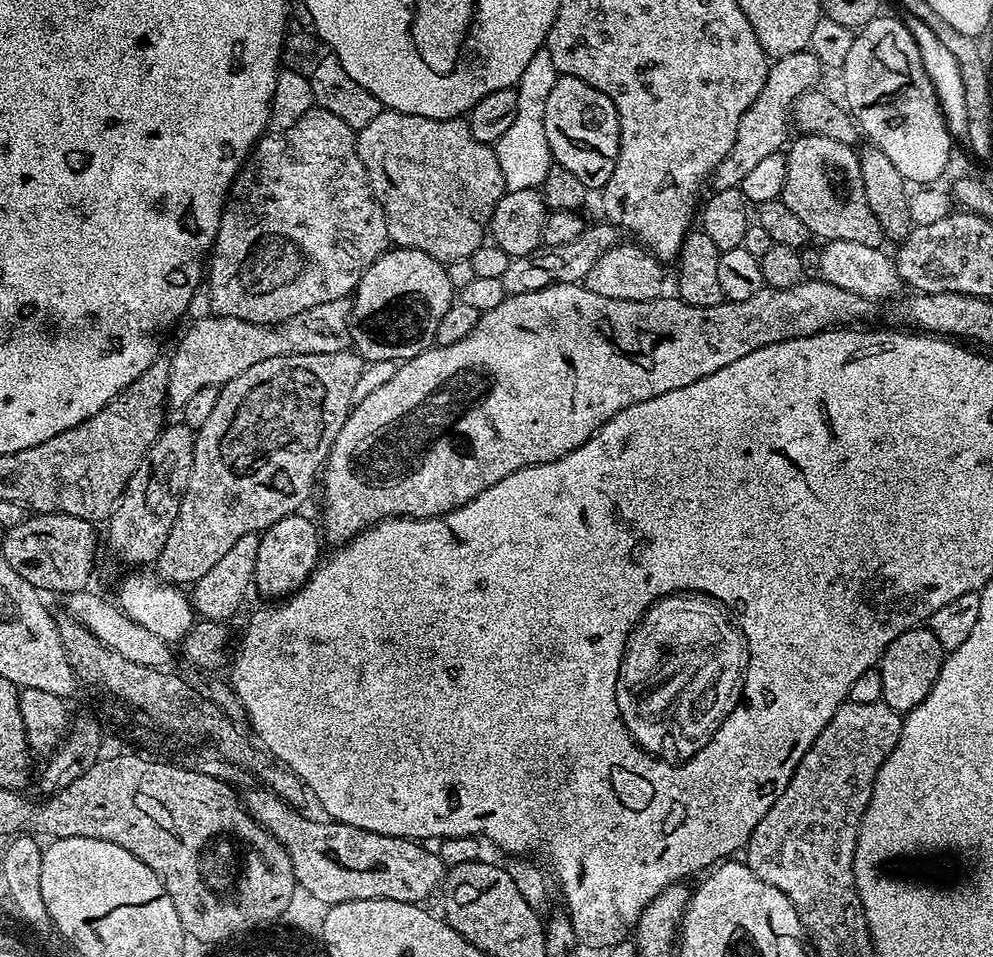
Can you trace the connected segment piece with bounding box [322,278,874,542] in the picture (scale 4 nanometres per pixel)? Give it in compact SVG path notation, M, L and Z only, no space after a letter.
M805 278L800 283L790 286L789 288L770 288L765 286L758 294L754 294L754 298L746 298L746 302L734 302L733 300L725 300L718 306L690 306L685 300L673 298L673 300L664 300L665 298L657 298L655 300L647 300L646 302L630 302L629 300L619 300L618 298L602 298L602 294L594 294L594 290L584 287L583 283L578 284L551 284L549 288L542 290L534 290L533 292L523 292L517 296L508 294L501 304L494 306L494 310L483 313L479 317L480 320L461 340L456 340L453 344L440 344L425 350L422 354L418 354L414 358L403 361L399 365L400 368L393 374L389 380L384 380L377 386L373 392L368 392L359 397L355 401L354 407L348 413L346 422L342 426L342 430L338 430L338 438L334 438L334 446L328 452L328 459L322 468L322 484L324 480L324 526L322 522L323 535L329 536L332 540L340 540L336 542L347 542L353 536L360 532L365 532L372 525L377 524L379 520L390 520L397 516L410 516L414 520L421 520L427 516L445 516L447 512L452 512L456 508L460 508L466 502L474 500L478 494L482 494L490 486L494 486L498 482L502 482L502 478L506 478L510 474L514 474L518 470L530 467L531 464L545 464L551 460L562 458L566 454L573 452L578 446L582 446L597 432L605 422L610 418L614 418L614 414L618 414L623 408L629 408L632 404L638 402L646 402L650 398L658 398L658 394L666 394L670 390L682 390L682 386L690 386L694 382L698 382L702 378L706 378L710 374L714 374L718 370L722 370L722 366L730 366L730 362L738 362L738 358L746 358L746 354L750 354L754 350L762 350L762 346L770 346L774 342L782 342L783 340L793 340L794 338L802 338L803 336L813 336L815 332L822 332L831 329L833 326L848 326L853 322L851 320L864 320L871 314L874 308L873 301L860 297L856 293L847 292L846 289L840 289L836 285L821 278Z

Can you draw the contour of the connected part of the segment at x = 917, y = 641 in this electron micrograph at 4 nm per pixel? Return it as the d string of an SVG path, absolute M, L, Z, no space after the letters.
M917 626L898 634L898 638L886 646L878 665L884 687L883 703L901 714L907 714L914 706L918 706L918 702L930 694L944 665L945 655L942 642L938 642L938 638L934 638L926 626Z

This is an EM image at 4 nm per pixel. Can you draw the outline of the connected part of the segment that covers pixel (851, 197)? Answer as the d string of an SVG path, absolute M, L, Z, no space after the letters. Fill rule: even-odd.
M803 134L795 138L796 141L791 141L792 149L790 144L786 152L784 204L798 214L813 237L821 236L821 241L846 239L868 247L881 247L886 237L882 226L878 226L878 218L874 218L874 210L870 210L870 202L864 197L857 149L850 144L834 142L834 138Z

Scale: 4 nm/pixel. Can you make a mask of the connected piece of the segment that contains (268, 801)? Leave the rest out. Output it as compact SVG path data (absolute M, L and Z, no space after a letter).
M262 786L247 789L242 803L256 822L283 846L286 854L290 854L297 885L305 887L324 906L351 900L397 900L403 904L420 904L444 883L446 864L423 843L374 834L328 818L311 820L304 816L308 814L282 802Z

